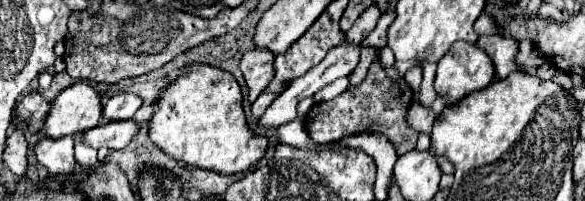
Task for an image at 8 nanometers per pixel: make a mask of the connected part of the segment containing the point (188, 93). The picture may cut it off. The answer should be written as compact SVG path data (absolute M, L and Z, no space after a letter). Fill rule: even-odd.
M194 63L188 69L190 71L186 71L176 81L172 81L168 85L168 89L164 91L156 113L148 121L150 139L158 147L162 147L164 153L168 153L176 161L182 161L182 163L192 165L192 167L210 169L210 171L224 173L224 175L248 171L258 159L264 157L264 153L268 149L268 139L264 135L256 135L248 127L248 121L246 121L246 115L244 115L244 109L242 109L240 85L236 83L232 73L204 65L204 63Z

